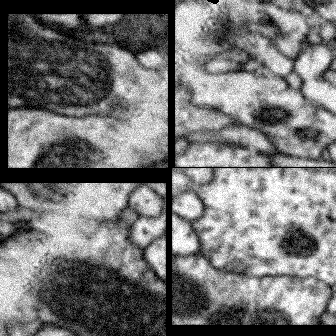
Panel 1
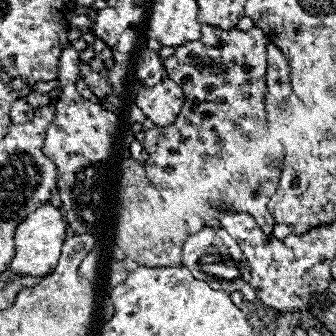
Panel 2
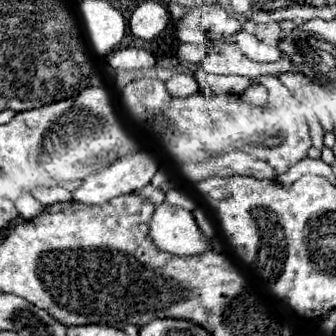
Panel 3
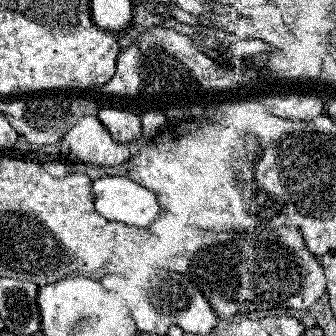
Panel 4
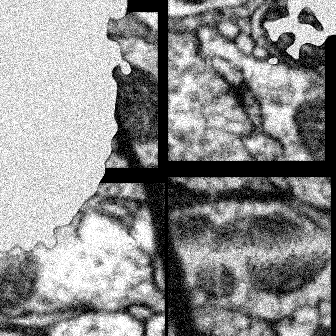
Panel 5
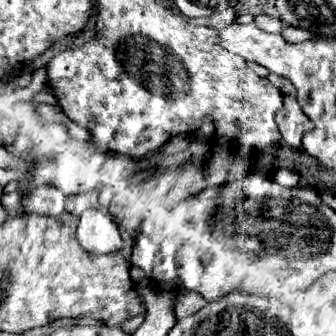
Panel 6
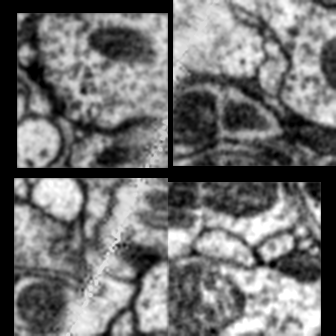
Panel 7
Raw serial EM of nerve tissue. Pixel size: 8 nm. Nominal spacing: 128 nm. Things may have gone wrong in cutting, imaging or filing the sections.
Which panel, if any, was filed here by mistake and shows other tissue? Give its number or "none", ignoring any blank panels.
2

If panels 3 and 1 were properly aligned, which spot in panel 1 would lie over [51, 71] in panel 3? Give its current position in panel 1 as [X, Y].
[49, 85]

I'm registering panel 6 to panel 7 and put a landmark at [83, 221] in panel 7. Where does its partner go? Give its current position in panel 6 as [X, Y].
[119, 257]

